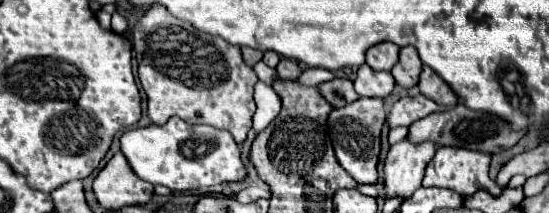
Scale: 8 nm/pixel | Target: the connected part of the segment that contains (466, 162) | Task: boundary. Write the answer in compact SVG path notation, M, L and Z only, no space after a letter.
M439 147L435 157L431 159L431 163L427 165L427 171L423 177L423 187L445 187L445 189L453 189L461 195L470 196L470 186L477 186L479 189L489 191L491 195L499 197L503 187L499 187L495 181L489 179L489 175L487 175L489 163L491 163L491 155L483 153L483 151L471 151L471 149L461 149L461 147Z

